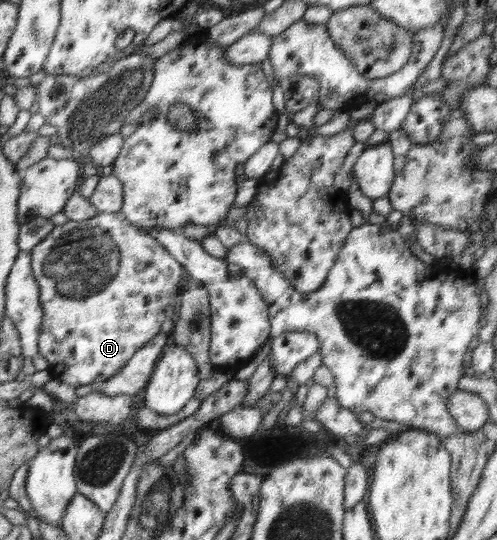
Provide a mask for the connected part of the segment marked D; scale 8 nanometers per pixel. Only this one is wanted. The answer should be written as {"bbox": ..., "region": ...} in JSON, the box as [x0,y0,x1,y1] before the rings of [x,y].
{"bbox":[31,211,186,388],"region":[[[121,211],[100,212],[90,220],[69,220],[62,226],[55,226],[51,233],[45,235],[44,239],[41,239],[40,243],[31,249],[31,270],[36,281],[39,282],[39,300],[43,309],[39,353],[50,364],[47,371],[52,375],[52,379],[58,379],[58,381],[68,383],[68,385],[76,388],[89,383],[97,386],[100,382],[108,380],[112,375],[116,375],[116,373],[124,368],[132,355],[160,332],[162,322],[167,318],[165,307],[170,303],[177,304],[182,292],[183,283],[186,280],[183,265],[180,265],[180,262],[176,261],[157,239],[142,231],[142,229],[132,226]]]}

